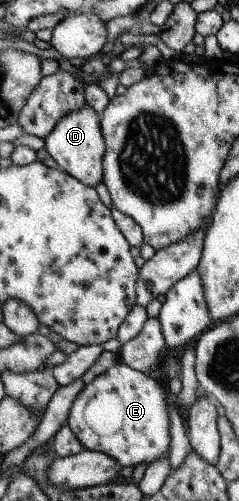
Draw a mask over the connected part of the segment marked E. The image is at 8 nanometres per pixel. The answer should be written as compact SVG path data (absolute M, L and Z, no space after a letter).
M117 361L113 366L83 385L74 397L67 414L67 427L89 451L102 451L117 460L121 466L135 467L141 462L151 463L163 454L168 456L168 416L164 393L168 392L158 376L146 374Z

